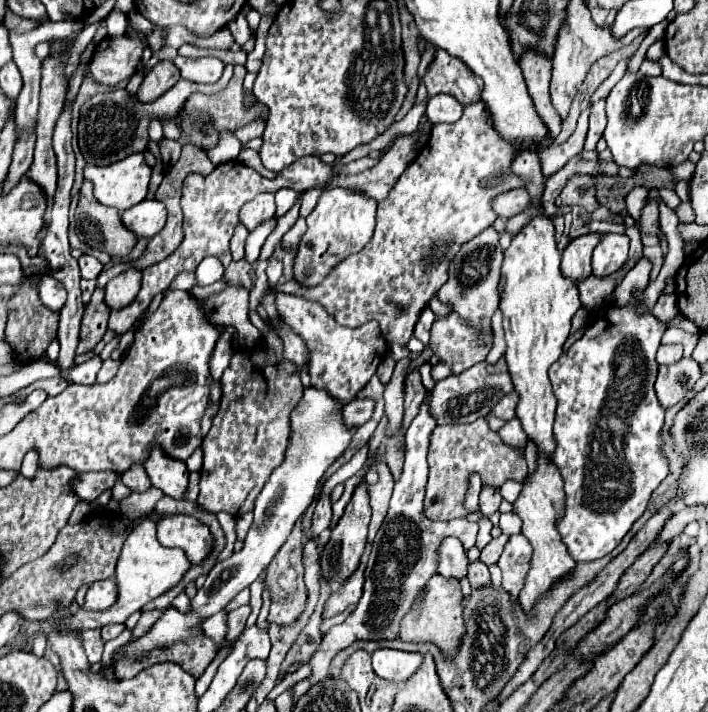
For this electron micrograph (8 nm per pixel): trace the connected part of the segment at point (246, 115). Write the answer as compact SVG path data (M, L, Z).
M234 66L234 76L230 80L230 84L212 96L206 94L192 94L188 98L188 102L184 104L184 110L180 114L180 130L182 134L188 138L190 144L196 144L198 148L212 148L218 142L216 130L238 130L240 126L252 122L254 118L266 118L266 106L256 102L252 108L244 108L244 90L242 90L242 80L246 76L244 66Z

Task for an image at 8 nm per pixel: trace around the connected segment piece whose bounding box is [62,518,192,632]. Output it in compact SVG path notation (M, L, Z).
M146 518L140 526L136 526L128 534L124 548L120 552L118 568L116 568L118 602L102 612L82 612L82 608L76 610L74 616L66 620L68 624L62 624L62 632L82 632L88 628L102 628L104 624L110 624L110 622L124 622L132 612L140 610L146 602L176 588L178 582L184 578L184 574L190 570L190 566L192 564L186 560L182 550L166 548L156 540L156 524Z

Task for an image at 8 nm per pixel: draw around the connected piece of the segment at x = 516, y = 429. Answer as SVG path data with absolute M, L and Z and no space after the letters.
M516 418L510 420L510 422L506 422L506 426L498 434L500 434L502 442L510 444L512 448L524 448L526 442L528 442L526 436L524 436L524 432L522 432L522 428L520 428L520 422Z

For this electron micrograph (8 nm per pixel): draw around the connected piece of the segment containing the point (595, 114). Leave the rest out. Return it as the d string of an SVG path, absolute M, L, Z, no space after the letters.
M606 98L598 100L596 104L592 104L590 108L590 130L588 130L588 138L584 144L584 150L594 150L604 128L606 128Z

